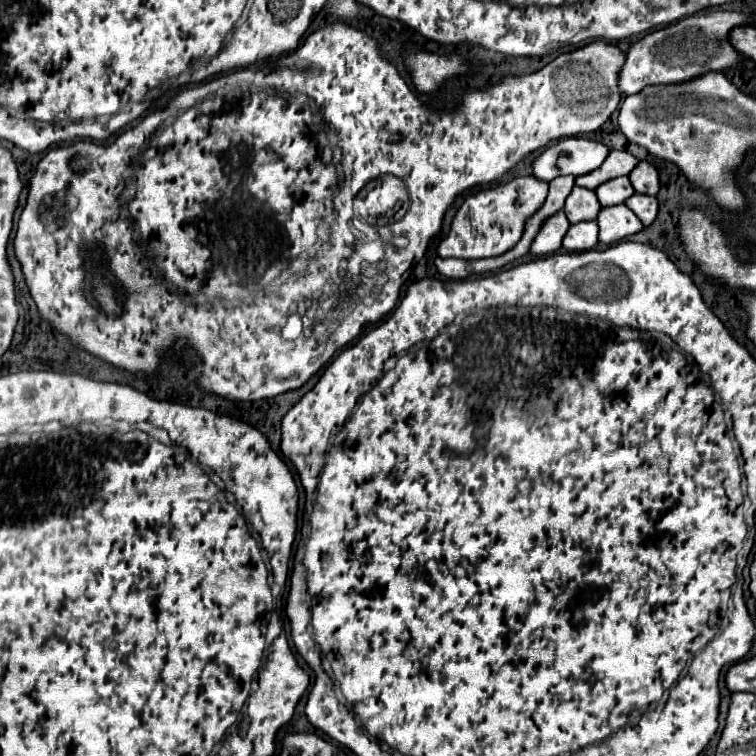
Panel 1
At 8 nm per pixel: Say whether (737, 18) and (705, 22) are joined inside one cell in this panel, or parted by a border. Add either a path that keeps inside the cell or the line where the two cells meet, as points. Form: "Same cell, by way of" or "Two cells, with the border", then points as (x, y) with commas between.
Same cell, by way of (721, 19)

